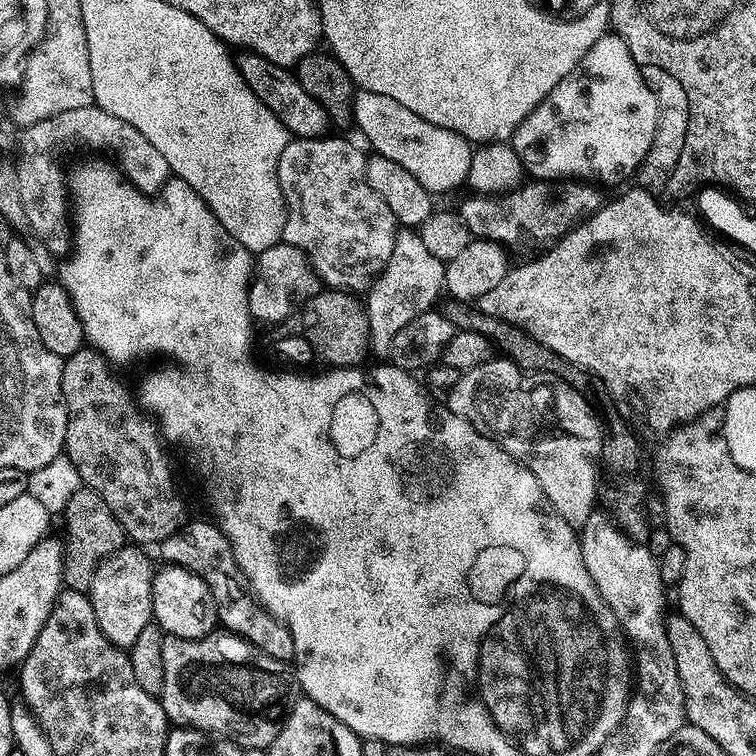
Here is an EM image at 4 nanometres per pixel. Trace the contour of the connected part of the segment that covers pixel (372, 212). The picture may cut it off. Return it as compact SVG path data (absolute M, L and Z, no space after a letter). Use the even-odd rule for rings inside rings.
M325 134L318 140L289 139L286 150L282 150L282 158L278 158L278 182L288 208L282 240L307 254L316 275L329 289L364 294L386 262L390 262L398 225L394 214L390 214L390 206L374 194L366 178L365 149L355 148L350 141L332 135Z

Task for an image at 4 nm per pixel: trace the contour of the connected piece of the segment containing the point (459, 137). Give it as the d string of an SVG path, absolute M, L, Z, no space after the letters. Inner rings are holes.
M357 91L354 114L355 127L368 139L367 147L372 147L371 151L377 156L398 162L402 170L410 170L426 191L452 192L467 181L474 148L462 134L426 122L426 118L414 114L414 110L406 110L402 102L394 102L394 98L386 98L386 94Z

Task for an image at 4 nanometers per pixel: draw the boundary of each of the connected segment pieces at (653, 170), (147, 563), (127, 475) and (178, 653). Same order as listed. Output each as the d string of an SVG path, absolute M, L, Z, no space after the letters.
M640 65L640 73L650 86L650 94L654 94L654 102L658 102L658 122L654 126L654 142L650 142L650 150L646 150L646 158L636 171L634 180L645 192L660 194L667 189L670 174L674 174L674 166L682 158L682 150L686 146L686 134L690 126L690 102L686 102L686 90L678 83L678 78L666 74L662 66Z
M125 546L119 548L114 554L110 554L98 566L98 570L94 574L94 582L86 593L94 606L94 614L98 618L98 626L106 634L106 638L110 638L112 642L125 650L131 648L133 642L138 638L138 634L142 634L142 630L146 630L146 626L153 623L154 620L152 614L154 563L152 564L151 558L144 552L147 551L140 546Z
M85 346L74 354L63 357L63 361L62 394L68 407L64 452L77 467L81 485L92 488L100 495L102 502L110 506L110 514L118 518L129 541L140 546L160 545L186 522L186 515L184 516L184 504L176 493L176 484L172 481L172 472L168 469L168 460L160 449L162 440L157 425L141 411L133 393L131 396L127 386L111 372L113 369L101 352Z
M213 630L209 636L197 640L165 635L162 642L162 670L166 670L166 682L158 697L164 713L173 725L196 728L217 738L246 748L268 749L284 728L284 720L292 712L302 693L295 671L285 661L270 658L241 636L227 630Z

